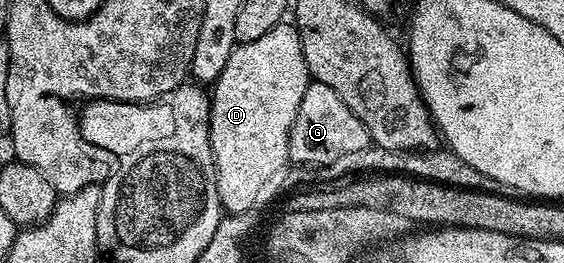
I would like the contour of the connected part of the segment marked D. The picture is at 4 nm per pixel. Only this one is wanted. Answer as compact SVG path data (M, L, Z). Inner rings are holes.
M295 23L275 24L262 34L262 38L254 38L254 42L245 44L237 43L222 74L210 88L210 146L214 150L218 198L225 213L235 214L250 208L263 190L268 176L272 176L276 168L289 163L290 130L309 83L306 58L302 54L302 42Z

